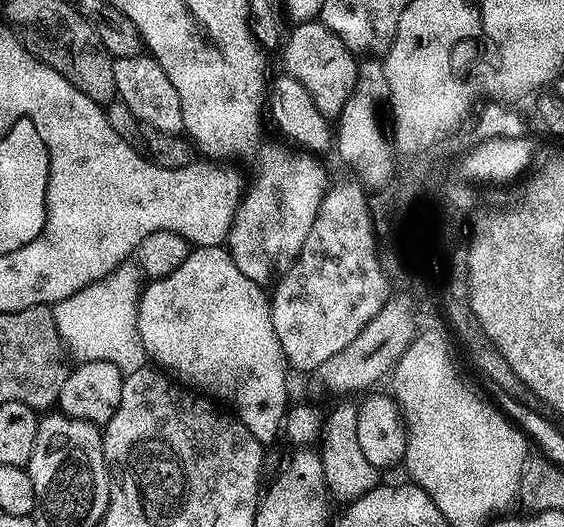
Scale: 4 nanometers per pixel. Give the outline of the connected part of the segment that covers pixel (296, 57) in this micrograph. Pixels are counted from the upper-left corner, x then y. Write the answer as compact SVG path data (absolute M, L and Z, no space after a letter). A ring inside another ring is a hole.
M308 21L290 28L282 44L282 51L282 70L300 84L302 92L311 99L324 119L338 120L341 109L345 109L345 101L349 101L359 76L359 63L345 45L345 41L341 41L341 37L337 37L337 33L329 30L323 22Z

